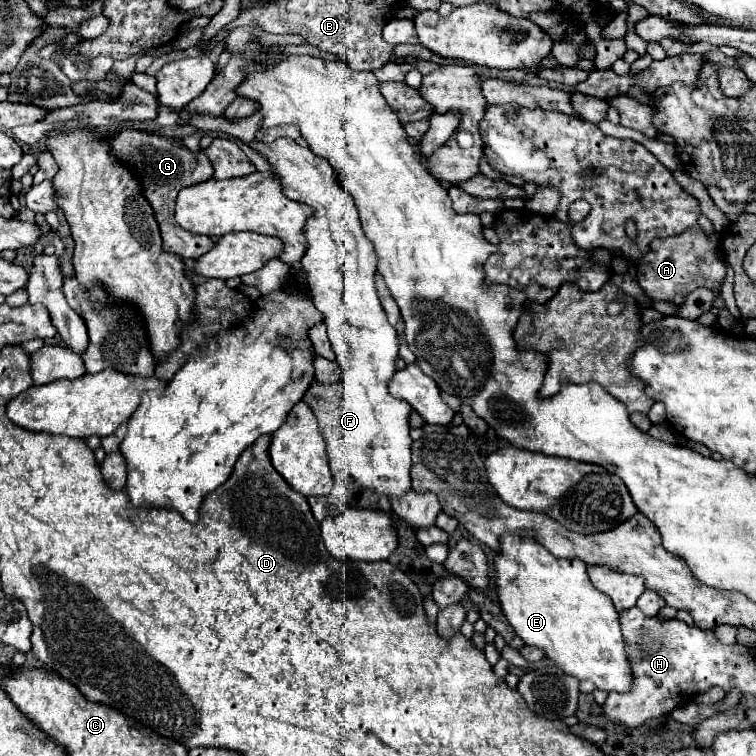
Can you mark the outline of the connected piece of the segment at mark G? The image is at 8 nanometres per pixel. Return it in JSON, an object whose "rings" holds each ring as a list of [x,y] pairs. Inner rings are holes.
{"rings":[[[125,129],[115,137],[111,135],[109,145],[111,145],[113,157],[121,159],[123,163],[127,163],[129,167],[133,167],[139,173],[139,179],[143,181],[143,191],[145,191],[147,199],[151,201],[155,215],[157,215],[157,221],[159,221],[159,229],[161,229],[161,237],[163,237],[163,249],[177,253],[181,257],[191,257],[191,259],[197,259],[197,257],[205,255],[207,251],[211,251],[215,245],[211,237],[187,233],[175,221],[177,193],[183,187],[207,181],[213,175],[211,163],[207,161],[205,153],[199,151],[195,155],[185,145],[173,145],[169,137],[161,137],[161,135],[153,135],[153,133],[145,133],[145,131],[137,131],[137,129]]]}

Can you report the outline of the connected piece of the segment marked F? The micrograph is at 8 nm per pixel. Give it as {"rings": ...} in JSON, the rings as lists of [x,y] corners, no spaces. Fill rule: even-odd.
{"rings":[[[279,139],[273,141],[271,145],[253,141],[251,147],[263,153],[267,161],[273,165],[273,173],[281,177],[281,185],[287,197],[315,207],[313,217],[305,225],[307,249],[301,259],[301,265],[307,273],[313,305],[325,315],[327,335],[335,351],[335,361],[343,369],[343,381],[334,384],[314,382],[305,393],[303,401],[313,409],[319,427],[323,431],[323,437],[327,441],[329,466],[334,480],[331,495],[346,505],[354,504],[357,498],[354,496],[353,479],[355,479],[371,493],[387,495],[387,497],[403,497],[405,493],[411,491],[411,443],[413,443],[413,439],[409,437],[411,405],[403,399],[395,399],[389,395],[389,381],[397,371],[395,361],[399,357],[399,341],[397,341],[397,331],[387,323],[387,315],[377,297],[377,289],[375,289],[377,255],[373,243],[365,237],[361,229],[357,207],[351,195],[339,185],[333,167],[323,157],[315,155],[309,147],[297,145],[291,139]],[[344,463],[349,467],[351,474],[344,473]]]}

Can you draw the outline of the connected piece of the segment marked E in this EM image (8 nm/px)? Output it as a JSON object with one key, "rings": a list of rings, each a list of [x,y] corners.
{"rings":[[[505,533],[495,559],[497,593],[507,621],[525,645],[545,651],[563,673],[591,681],[601,691],[627,693],[633,685],[631,661],[611,599],[591,585],[581,559],[559,559],[533,541],[531,533]]]}

